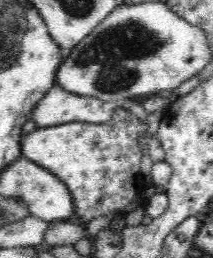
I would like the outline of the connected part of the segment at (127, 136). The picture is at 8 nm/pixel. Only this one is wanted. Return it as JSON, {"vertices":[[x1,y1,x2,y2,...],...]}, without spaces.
{"vertices":[[120,109,106,123,71,122,51,125,51,127,46,128,36,128,33,133,25,135,21,140,21,153,24,158,49,168,54,175,65,182,70,193,73,193,77,209,72,215,72,220,86,225,96,217,104,217,104,215,124,216,128,205,139,198,145,200,143,191,147,184,142,176,142,157,144,155,138,139,142,135,146,136,147,131,147,123,142,123,136,114]]}

